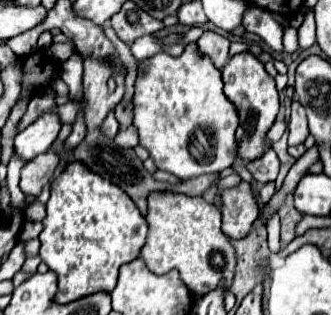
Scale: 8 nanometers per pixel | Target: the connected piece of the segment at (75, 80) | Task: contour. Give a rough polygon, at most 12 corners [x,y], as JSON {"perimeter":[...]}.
{"perimeter":[[76,53],[60,65],[70,97],[82,95],[82,59]]}

